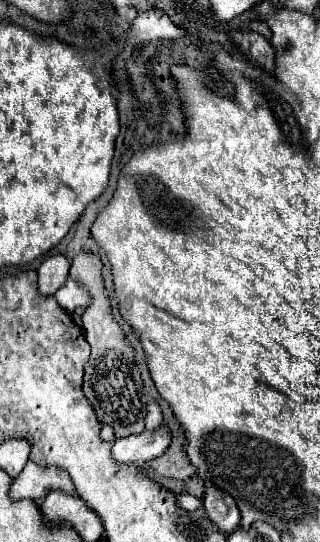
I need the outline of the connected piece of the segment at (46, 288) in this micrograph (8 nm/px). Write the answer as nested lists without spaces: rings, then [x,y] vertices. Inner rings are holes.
[[[63,255],[49,257],[41,263],[37,273],[39,273],[39,281],[37,281],[39,293],[43,297],[49,297],[65,283],[65,279],[69,275],[69,261]]]

